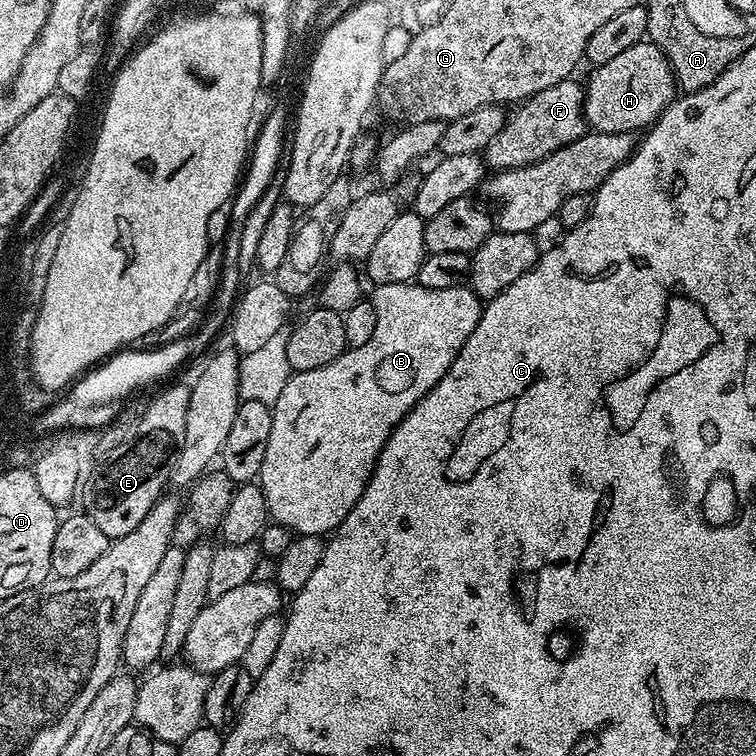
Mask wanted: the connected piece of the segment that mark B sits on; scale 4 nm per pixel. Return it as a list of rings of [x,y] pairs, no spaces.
[[[409,282],[406,284],[377,284],[371,289],[370,299],[374,310],[378,314],[378,326],[374,329],[374,335],[366,346],[348,348],[334,362],[326,366],[318,366],[318,370],[306,370],[305,372],[292,372],[289,381],[282,389],[275,404],[271,405],[272,421],[270,422],[270,442],[266,442],[266,458],[262,458],[262,470],[258,477],[260,489],[266,494],[266,506],[268,515],[273,521],[286,526],[294,534],[301,536],[323,537],[325,534],[335,532],[337,526],[344,521],[346,514],[354,510],[354,502],[362,498],[362,490],[366,490],[368,480],[372,477],[374,466],[390,438],[390,434],[406,418],[410,411],[420,399],[432,389],[434,385],[450,370],[454,358],[460,353],[460,348],[470,338],[474,326],[478,326],[478,318],[482,311],[482,301],[479,296],[472,293],[471,287],[461,286],[450,290],[430,290],[423,288],[421,284]]]

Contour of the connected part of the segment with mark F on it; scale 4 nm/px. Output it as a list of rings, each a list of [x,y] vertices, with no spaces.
[[[576,78],[546,86],[546,90],[528,97],[516,110],[513,116],[511,113],[505,119],[502,130],[494,134],[487,146],[486,164],[489,169],[521,168],[533,164],[554,154],[554,150],[562,150],[562,146],[570,146],[570,142],[582,138],[586,131],[584,88]]]

